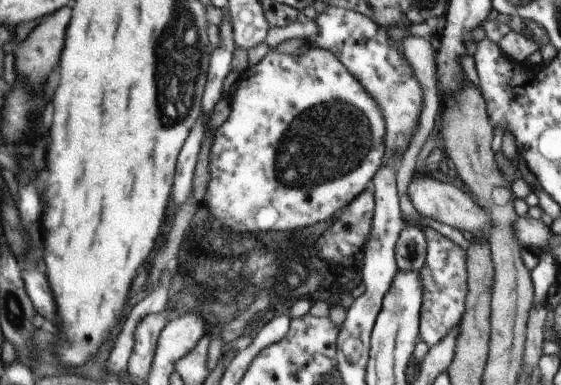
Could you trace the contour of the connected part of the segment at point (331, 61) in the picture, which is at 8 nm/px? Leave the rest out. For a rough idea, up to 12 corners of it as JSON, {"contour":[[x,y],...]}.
{"contour":[[269,51],[213,131],[233,232],[331,218],[384,120],[340,59]]}

